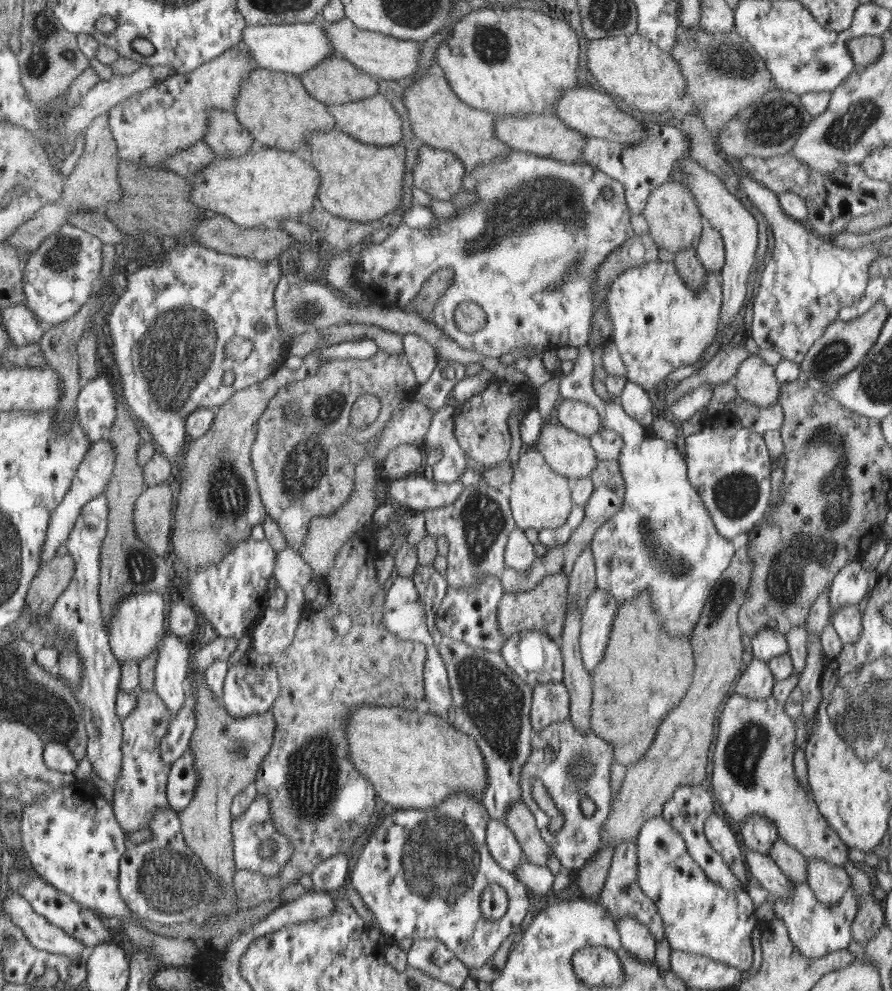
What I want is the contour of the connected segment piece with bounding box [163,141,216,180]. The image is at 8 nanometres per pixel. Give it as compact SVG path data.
M205 141L194 143L188 150L180 151L179 154L168 157L164 162L164 168L174 171L184 178L191 178L198 172L203 171L216 158L210 145Z

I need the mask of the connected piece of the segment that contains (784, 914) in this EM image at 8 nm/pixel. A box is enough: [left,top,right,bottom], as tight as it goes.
[768,883,859,959]

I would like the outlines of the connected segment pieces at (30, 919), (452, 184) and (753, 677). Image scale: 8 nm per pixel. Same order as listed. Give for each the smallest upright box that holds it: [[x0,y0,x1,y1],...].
[[2,895,88,960],[412,144,465,202],[734,655,775,699]]

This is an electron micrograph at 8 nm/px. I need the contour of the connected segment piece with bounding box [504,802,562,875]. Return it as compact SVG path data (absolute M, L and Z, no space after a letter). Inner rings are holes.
M522 802L512 803L510 811L504 818L507 827L515 833L516 840L522 846L524 858L528 862L550 869L553 875L560 874L562 864L555 856L554 850L542 837L538 825L535 823L536 815Z

